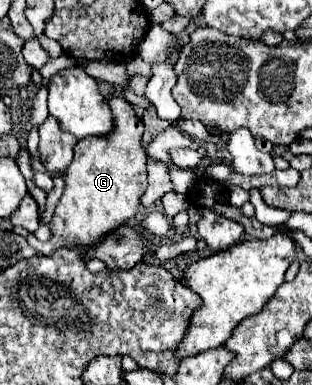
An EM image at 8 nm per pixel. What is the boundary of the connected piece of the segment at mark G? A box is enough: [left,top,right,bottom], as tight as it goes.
[27,95,146,255]

